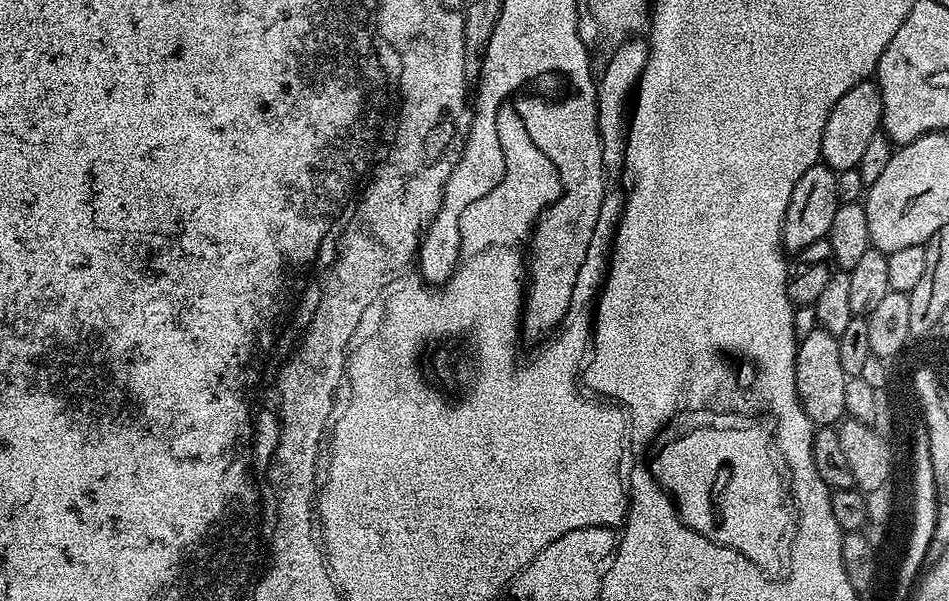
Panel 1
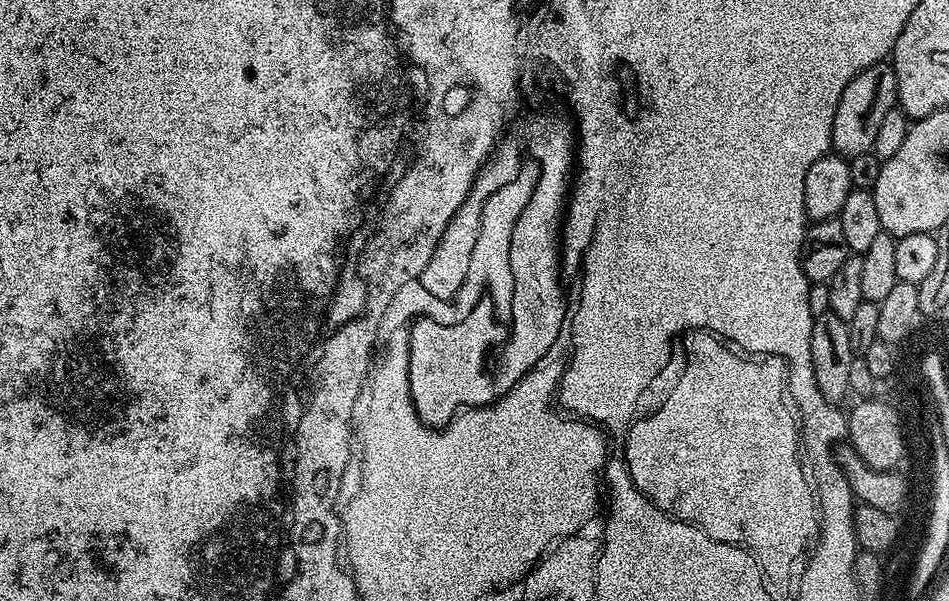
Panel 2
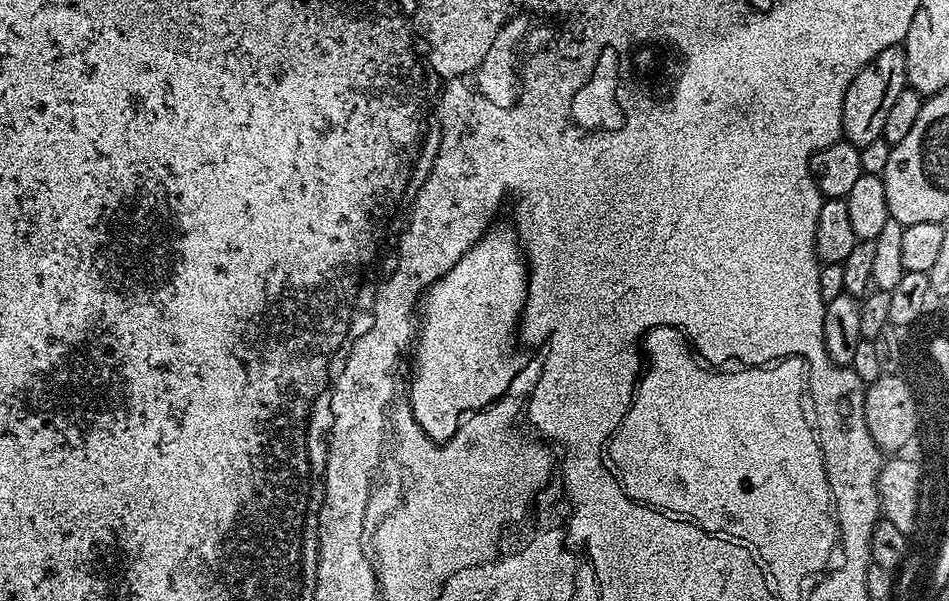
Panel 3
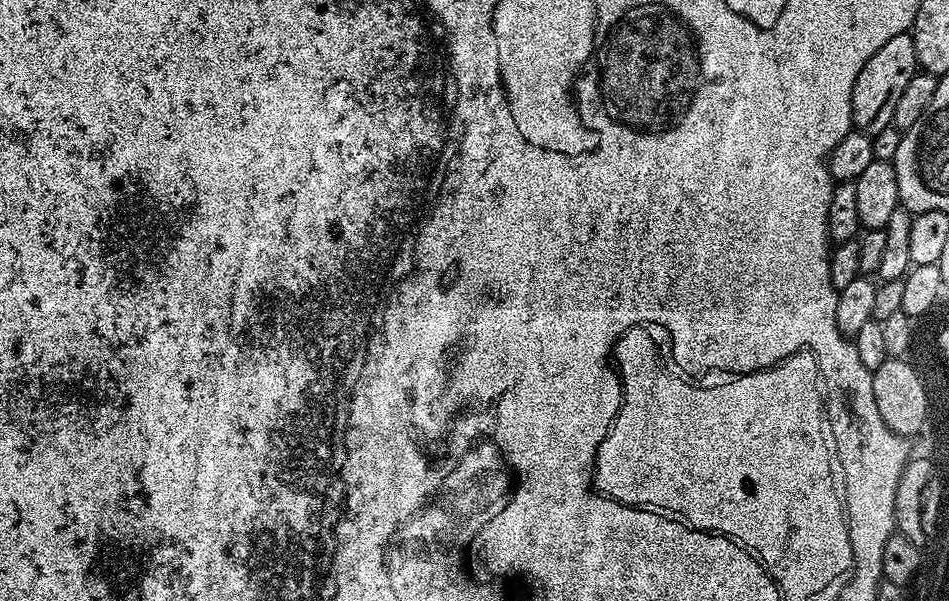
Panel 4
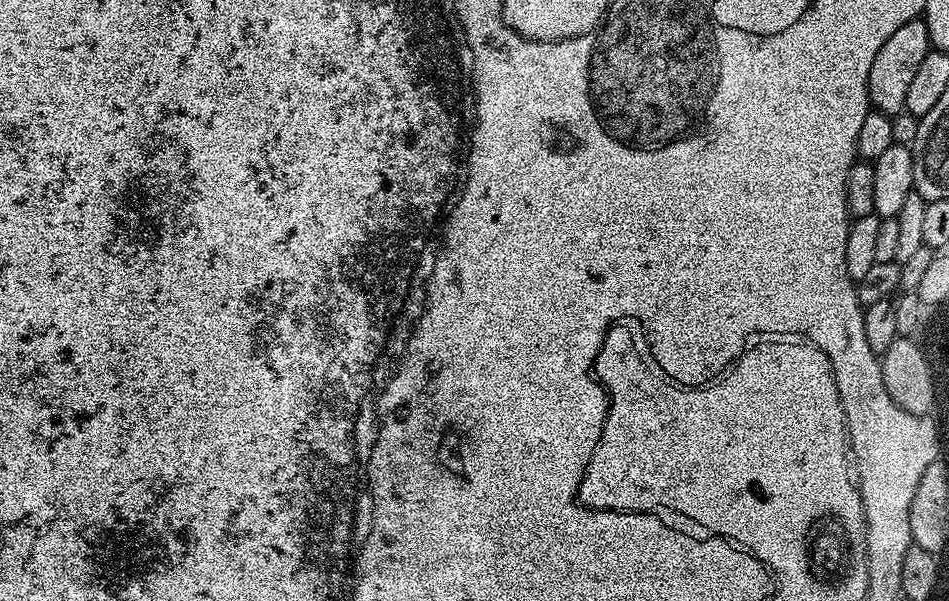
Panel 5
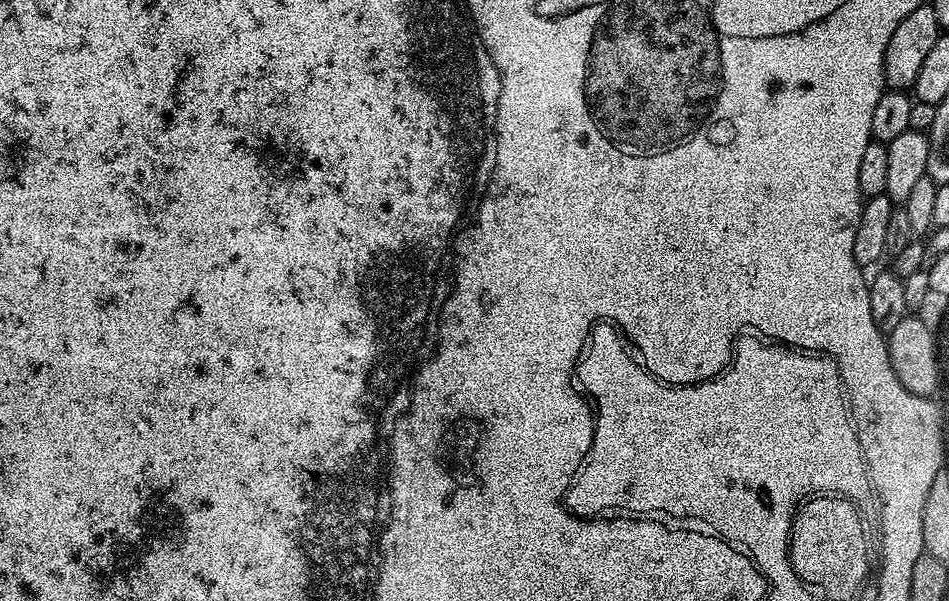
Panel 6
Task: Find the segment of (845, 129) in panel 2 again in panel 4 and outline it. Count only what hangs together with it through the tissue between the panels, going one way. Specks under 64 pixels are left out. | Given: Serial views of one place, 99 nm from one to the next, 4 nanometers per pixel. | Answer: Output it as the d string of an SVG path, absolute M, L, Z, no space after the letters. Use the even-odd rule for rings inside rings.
M908 32L894 34L890 42L886 42L862 66L858 78L854 82L852 91L852 123L855 131L865 132L867 136L874 137L880 130L892 124L894 109L898 106L898 98L902 90L909 84L910 78L914 78L918 71L916 51L914 50L914 38Z

